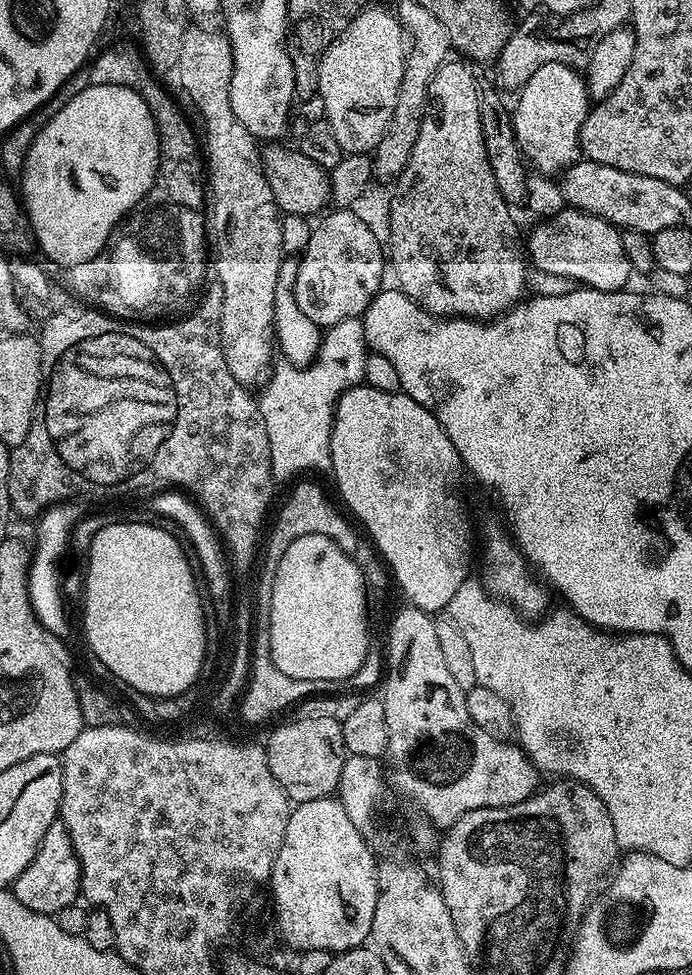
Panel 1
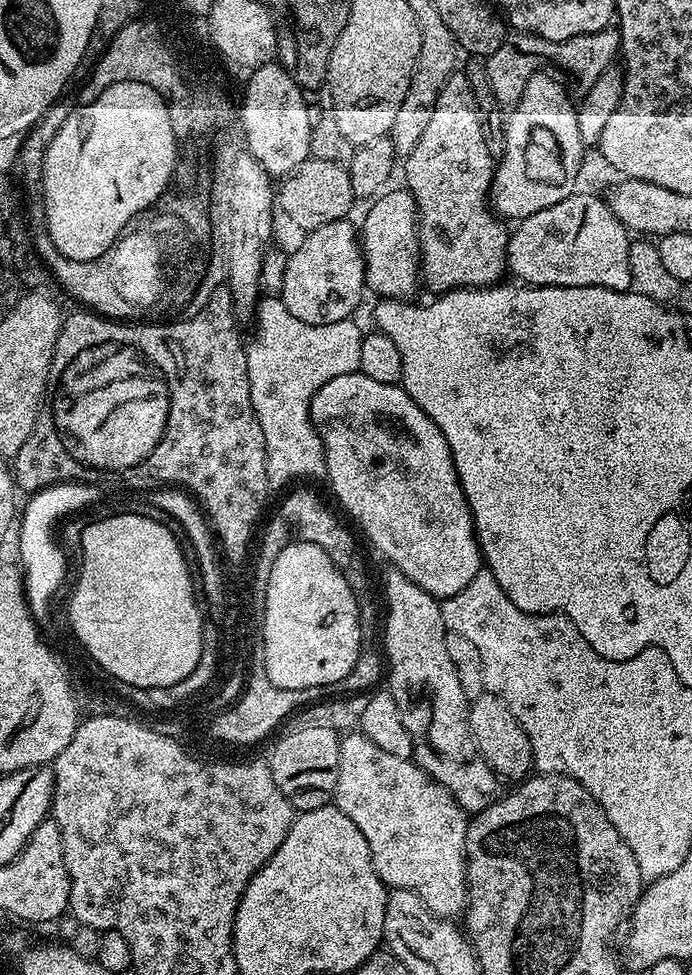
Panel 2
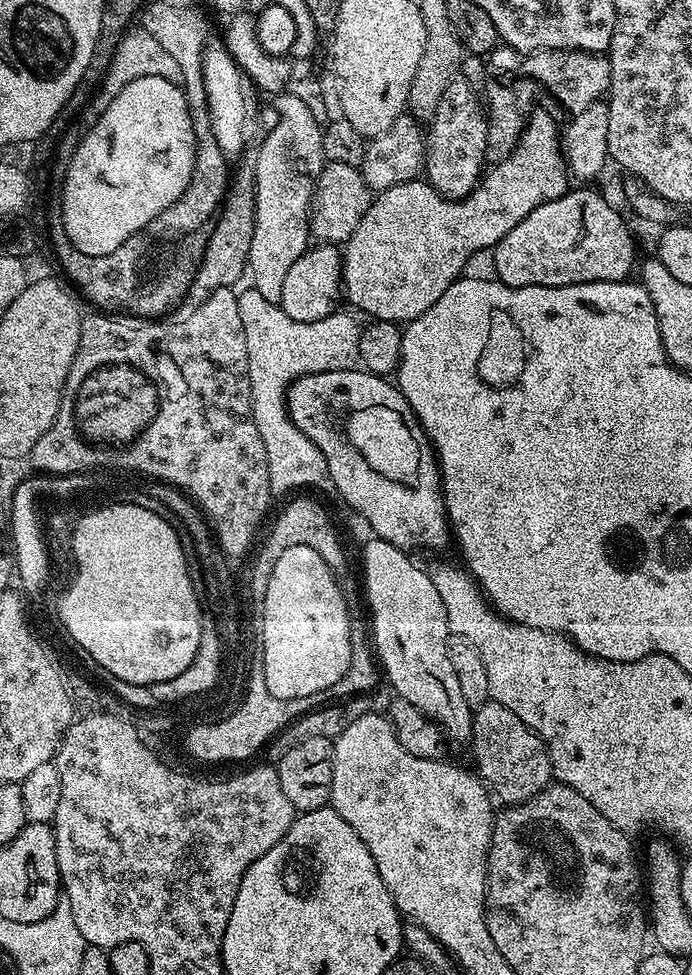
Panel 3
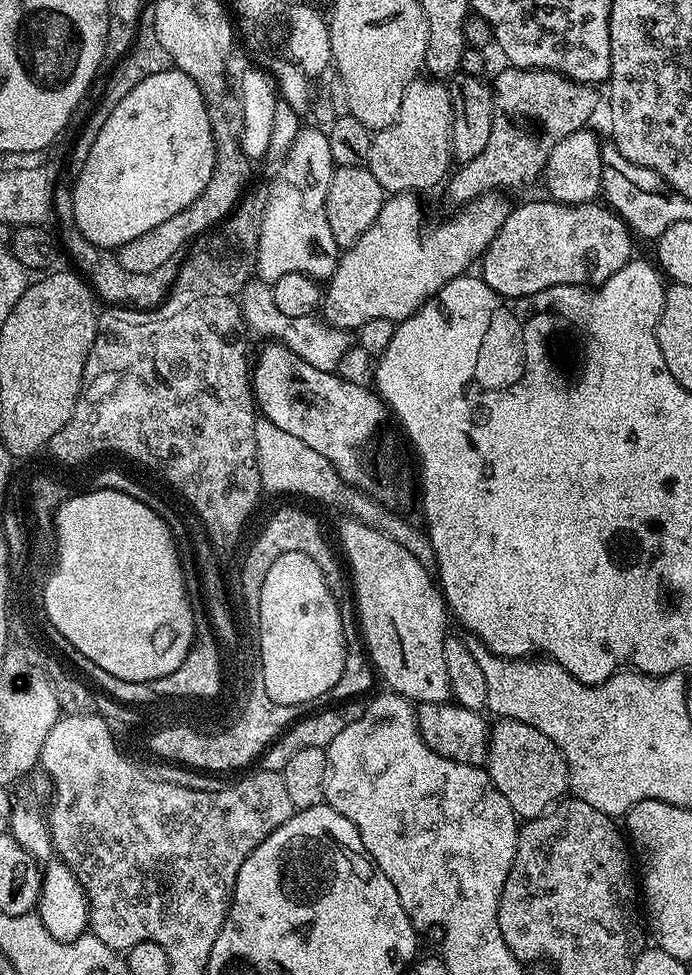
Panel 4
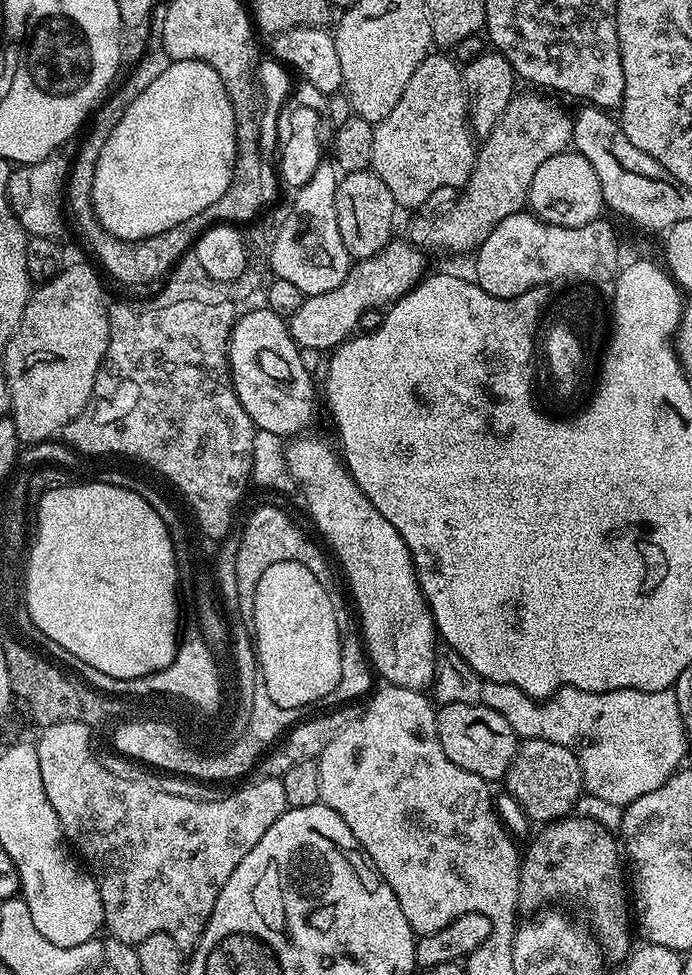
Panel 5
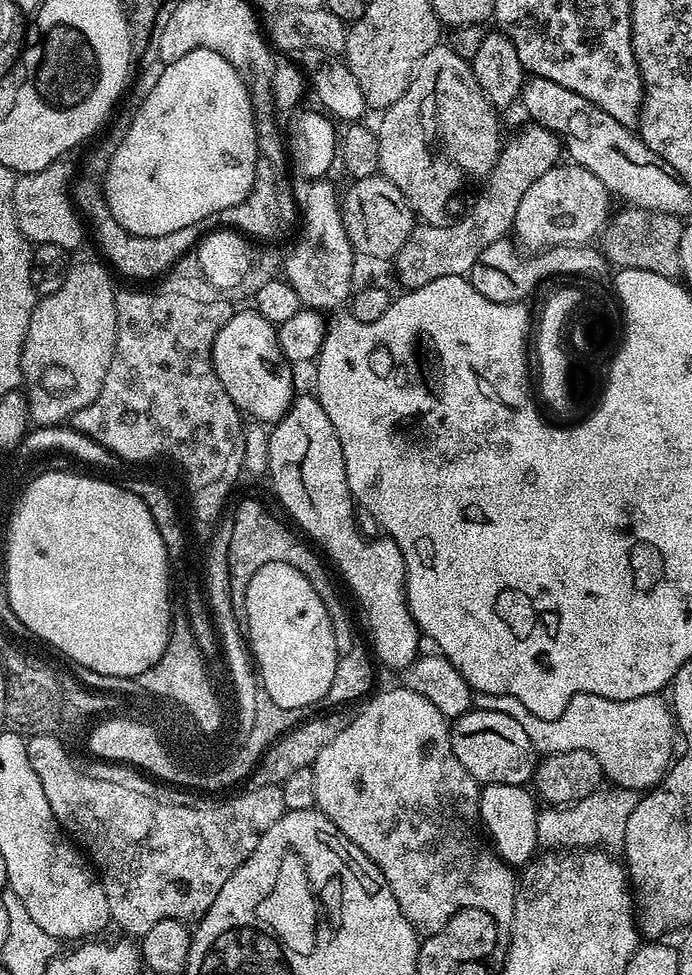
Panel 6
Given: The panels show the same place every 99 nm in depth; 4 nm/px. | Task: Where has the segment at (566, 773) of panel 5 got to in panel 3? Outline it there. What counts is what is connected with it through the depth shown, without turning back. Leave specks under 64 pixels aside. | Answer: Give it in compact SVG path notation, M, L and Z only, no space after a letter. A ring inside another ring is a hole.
M491 698L473 711L470 747L477 764L477 775L505 805L521 804L536 796L553 779L548 751L536 732L530 730L509 707Z

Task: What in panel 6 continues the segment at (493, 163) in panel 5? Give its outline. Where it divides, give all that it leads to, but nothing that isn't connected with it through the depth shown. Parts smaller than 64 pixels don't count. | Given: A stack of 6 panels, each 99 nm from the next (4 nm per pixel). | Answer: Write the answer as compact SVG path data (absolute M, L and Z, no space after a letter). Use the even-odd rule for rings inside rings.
M528 122L525 125L525 128L518 129L509 140L507 137L503 141L498 162L491 174L483 181L484 189L477 194L472 209L461 220L456 220L453 224L445 222L439 226L429 226L420 222L413 227L410 238L406 238L402 250L398 250L394 258L396 276L400 279L401 289L411 290L418 286L426 286L426 282L434 282L434 278L467 277L472 271L474 262L482 258L482 250L486 250L486 246L490 246L493 242L505 239L512 232L512 223L518 214L518 205L522 202L526 190L530 190L530 186L534 186L534 182L538 182L538 178L542 178L546 170L556 167L562 156L562 141L555 132L542 127L541 124Z

